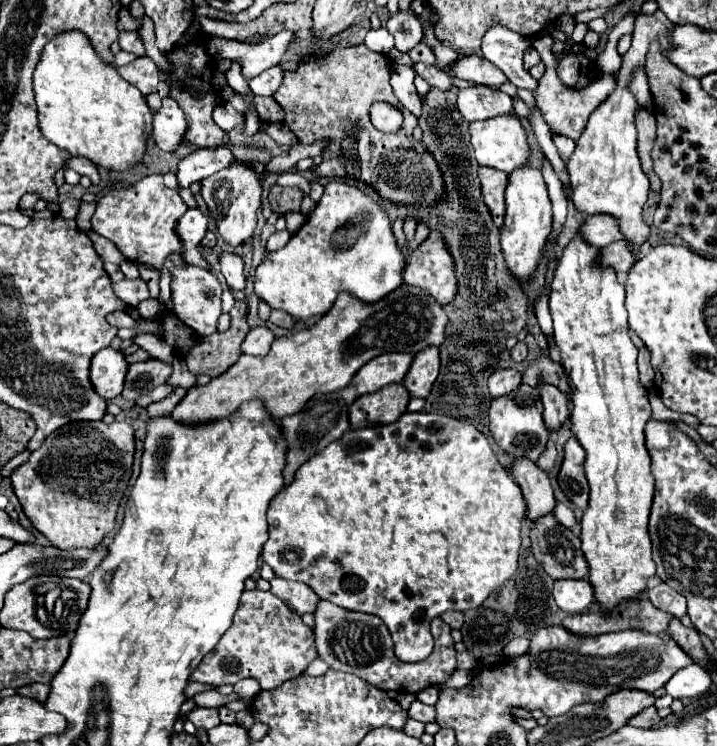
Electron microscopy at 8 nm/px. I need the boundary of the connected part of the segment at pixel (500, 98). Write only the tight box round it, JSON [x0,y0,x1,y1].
[458,85,512,123]

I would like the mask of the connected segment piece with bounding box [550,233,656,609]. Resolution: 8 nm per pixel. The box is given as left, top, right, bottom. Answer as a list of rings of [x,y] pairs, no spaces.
[[[578,233],[564,249],[552,281],[550,313],[554,319],[554,339],[562,353],[562,365],[572,387],[572,433],[586,451],[586,477],[590,483],[590,503],[580,521],[582,553],[588,561],[588,583],[602,609],[614,609],[626,599],[638,599],[646,581],[656,573],[652,543],[648,537],[648,515],[654,495],[650,455],[644,443],[644,425],[650,419],[648,391],[638,381],[638,349],[628,335],[628,315],[624,309],[624,287],[616,281],[614,269],[596,263],[598,249],[586,245]]]

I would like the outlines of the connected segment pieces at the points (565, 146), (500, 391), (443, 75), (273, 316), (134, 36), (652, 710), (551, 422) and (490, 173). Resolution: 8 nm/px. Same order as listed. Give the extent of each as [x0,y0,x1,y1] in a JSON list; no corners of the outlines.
[[552,135,576,161],[488,369,522,397],[414,65,454,91],[270,309,294,329],[118,33,146,57],[628,707,660,729],[538,381,568,431],[478,167,508,227]]

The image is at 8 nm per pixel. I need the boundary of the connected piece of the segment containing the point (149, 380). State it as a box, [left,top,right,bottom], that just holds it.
[124,357,172,401]

